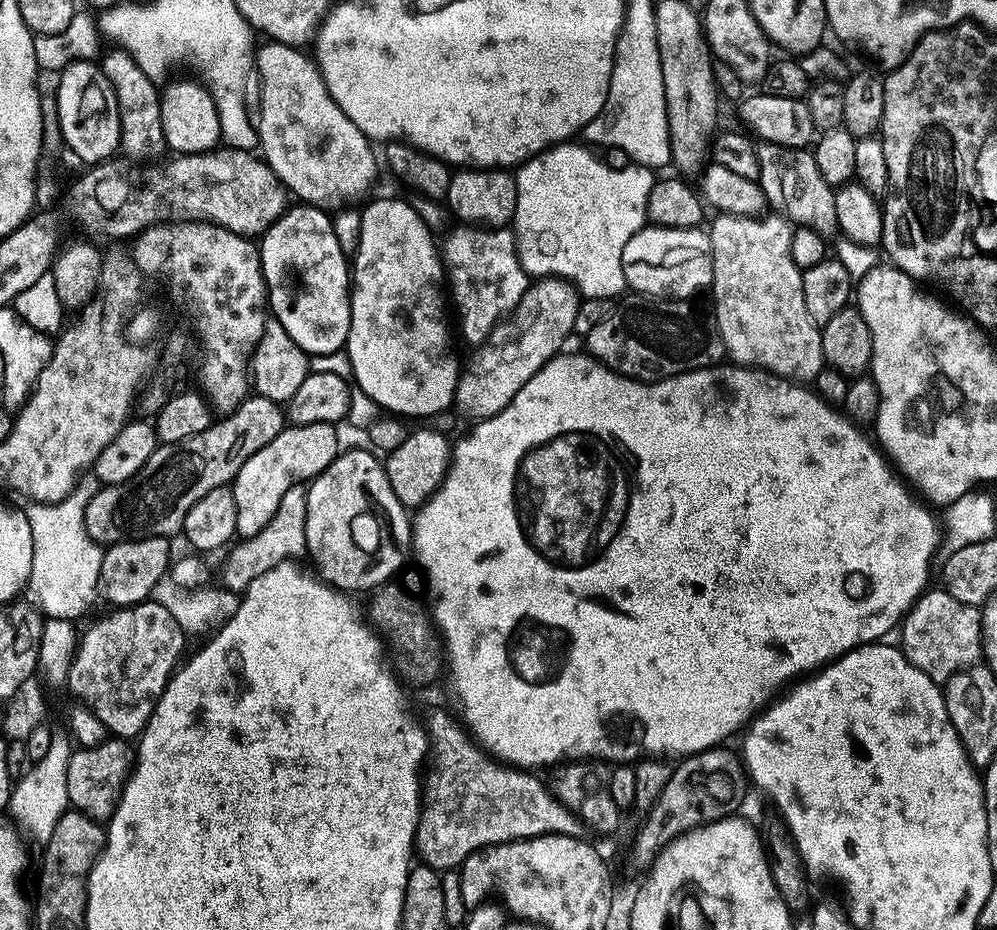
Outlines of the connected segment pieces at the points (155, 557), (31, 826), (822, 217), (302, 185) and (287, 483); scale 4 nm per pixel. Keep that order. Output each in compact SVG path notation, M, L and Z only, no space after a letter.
M146 536L143 538L120 538L120 541L109 543L103 549L100 558L100 573L98 574L97 586L99 595L108 599L112 606L116 608L131 608L134 604L143 604L145 600L153 595L156 583L160 579L165 579L170 568L170 561L173 559L174 551L167 536Z
M53 735L46 758L33 764L32 771L15 781L7 807L7 811L12 812L11 819L18 825L19 831L24 834L29 832L34 839L40 840L39 842L48 841L50 834L54 834L54 826L58 826L58 818L62 818L62 814L70 808L66 790L66 770L68 759L74 751L74 744L67 735L65 736Z
M760 142L755 145L760 189L769 205L781 204L783 215L793 225L818 230L825 238L837 235L836 194L833 185L822 178L815 155L808 148L791 148L781 144Z
M264 42L264 45L257 47L254 52L254 72L258 77L260 75L260 120L255 121L258 133L258 148L262 153L262 159L265 164L269 164L274 170L274 174L280 179L281 184L297 201L303 202L308 206L315 206L325 210L336 210L341 206L347 205L355 196L360 196L376 180L376 156L372 153L373 145L367 136L346 118L346 114L335 102L332 101L332 95L328 92L328 87L323 76L320 75L320 69L311 55L303 56L305 53L298 48L291 48L288 44L277 44L275 42Z
M326 422L313 424L293 424L286 426L274 442L266 442L258 454L246 458L242 470L238 470L236 479L230 487L234 494L234 506L238 506L238 526L236 536L247 538L256 536L270 518L278 510L282 502L282 494L290 490L290 486L301 482L311 482L322 475L342 451L337 425Z

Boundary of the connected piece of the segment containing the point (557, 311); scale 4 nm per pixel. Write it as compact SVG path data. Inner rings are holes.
M540 278L529 287L527 295L511 315L512 325L508 337L480 356L480 365L473 376L461 375L456 388L455 407L461 413L473 416L473 421L489 420L511 402L514 394L530 382L530 378L542 365L561 351L567 336L573 335L574 314L578 296L567 283L556 278Z

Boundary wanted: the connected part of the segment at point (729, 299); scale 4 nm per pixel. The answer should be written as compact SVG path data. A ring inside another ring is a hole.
M727 214L717 215L716 221L713 222L712 228L708 232L708 237L712 243L712 282L710 285L710 293L712 292L712 300L716 303L716 312L714 311L714 319L720 337L724 343L725 353L729 357L733 356L737 365L745 368L758 368L765 372L771 372L773 376L780 376L784 380L793 382L812 382L815 381L816 375L826 367L824 359L824 351L822 350L822 338L820 337L821 325L814 322L814 318L810 318L810 314L806 311L806 298L802 298L802 269L794 262L791 254L792 230L793 225L789 223L783 215L777 216L730 216Z

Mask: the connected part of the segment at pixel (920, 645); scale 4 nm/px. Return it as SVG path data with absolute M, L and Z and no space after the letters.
M943 590L932 591L925 591L904 617L898 644L908 663L922 670L935 684L944 686L952 676L981 663L981 609L975 604L958 602L958 598Z

